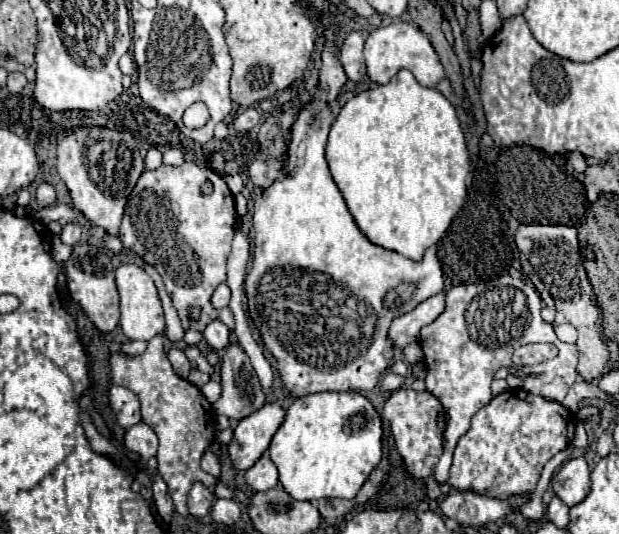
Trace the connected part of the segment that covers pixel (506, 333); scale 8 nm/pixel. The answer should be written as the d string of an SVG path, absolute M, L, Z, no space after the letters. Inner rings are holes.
M509 274L489 280L489 284L459 284L447 292L445 312L421 328L421 348L427 364L427 390L443 404L447 414L447 428L443 438L443 456L439 458L433 478L439 484L447 482L453 450L457 440L467 434L473 414L489 404L489 386L501 366L511 368L511 354L515 348L529 342L551 342L559 348L553 360L551 374L539 374L539 396L563 402L567 390L577 380L577 346L561 342L553 326L541 318L541 296L535 286L517 280ZM479 346L479 348L477 348Z

